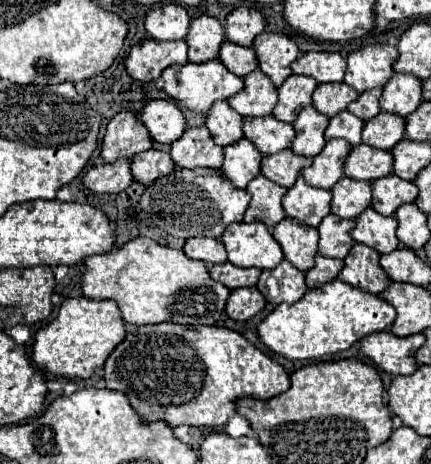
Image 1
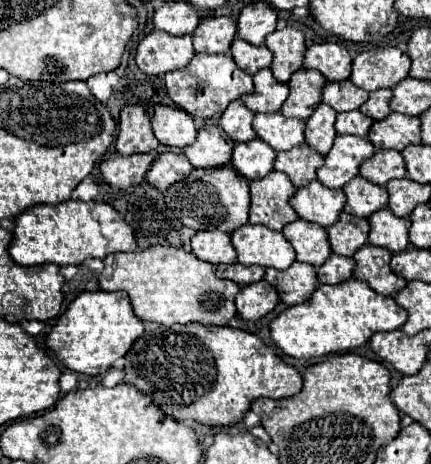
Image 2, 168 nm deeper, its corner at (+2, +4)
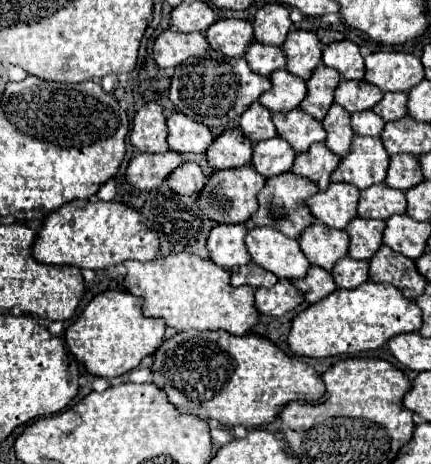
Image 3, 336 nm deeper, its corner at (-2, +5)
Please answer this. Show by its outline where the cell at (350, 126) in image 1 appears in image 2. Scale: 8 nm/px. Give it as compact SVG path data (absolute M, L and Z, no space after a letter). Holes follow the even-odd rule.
M358 110L354 112L340 112L336 118L336 134L354 134L354 136L366 136L368 128L372 126L372 118L360 114Z

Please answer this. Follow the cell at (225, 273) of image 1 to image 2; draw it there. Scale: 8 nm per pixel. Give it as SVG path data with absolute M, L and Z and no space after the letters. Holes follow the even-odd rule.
M234 262L234 264L218 264L216 274L220 278L228 278L240 286L246 286L246 284L254 284L262 280L264 268L262 266L244 266L240 262Z

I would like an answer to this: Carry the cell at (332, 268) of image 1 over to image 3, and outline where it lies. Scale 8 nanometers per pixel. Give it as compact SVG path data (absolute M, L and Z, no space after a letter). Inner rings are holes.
M344 257L332 269L332 277L338 287L352 289L368 281L368 261L358 261L352 257Z

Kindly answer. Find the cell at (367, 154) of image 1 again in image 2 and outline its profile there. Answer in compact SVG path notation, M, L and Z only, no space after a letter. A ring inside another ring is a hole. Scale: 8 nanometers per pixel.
M376 150L372 158L362 162L360 176L380 186L384 186L392 178L404 178L406 168L402 154L398 150Z

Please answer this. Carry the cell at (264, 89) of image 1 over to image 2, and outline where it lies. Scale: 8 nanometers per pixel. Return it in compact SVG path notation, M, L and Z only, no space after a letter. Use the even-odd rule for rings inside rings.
M270 68L258 70L254 76L254 92L244 94L240 102L252 112L278 112L288 98L288 84L278 82Z

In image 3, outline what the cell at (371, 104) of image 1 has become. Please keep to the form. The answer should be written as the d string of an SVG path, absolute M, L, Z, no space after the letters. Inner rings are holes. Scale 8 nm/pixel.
M384 93L384 99L374 107L374 111L384 119L384 121L394 121L398 117L408 115L408 93Z

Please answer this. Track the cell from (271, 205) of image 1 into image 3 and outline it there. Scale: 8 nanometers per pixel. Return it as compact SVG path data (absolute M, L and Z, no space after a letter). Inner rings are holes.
M282 173L276 177L270 177L264 185L264 189L258 193L258 211L252 215L252 223L256 227L272 227L286 237L298 239L306 227L310 227L316 217L312 217L312 211L306 205L306 199L318 193L318 187L314 181L300 177L296 173Z

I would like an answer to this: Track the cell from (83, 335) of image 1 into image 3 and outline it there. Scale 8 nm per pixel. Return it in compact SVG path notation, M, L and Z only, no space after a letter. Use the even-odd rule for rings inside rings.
M106 291L96 295L82 315L66 329L70 353L82 361L88 373L96 377L120 377L136 369L144 357L152 355L164 341L164 321L142 315L140 297L128 291Z

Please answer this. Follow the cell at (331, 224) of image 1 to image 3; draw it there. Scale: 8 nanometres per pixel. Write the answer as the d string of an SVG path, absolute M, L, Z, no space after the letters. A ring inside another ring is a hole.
M356 217L348 227L350 235L350 257L354 259L370 259L382 245L382 233L386 229L386 221L382 219L362 219Z

